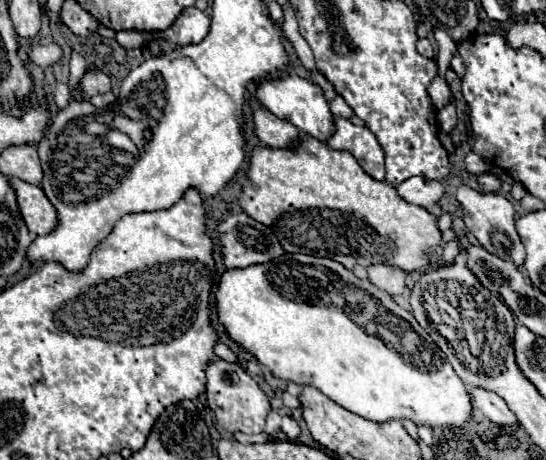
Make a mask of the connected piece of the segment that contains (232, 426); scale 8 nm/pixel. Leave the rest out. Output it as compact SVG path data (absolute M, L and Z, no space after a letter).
M213 358L207 366L207 404L215 412L217 424L227 432L243 432L243 434L259 434L265 428L265 418L271 412L271 404L261 386L235 362L225 362L221 358Z

